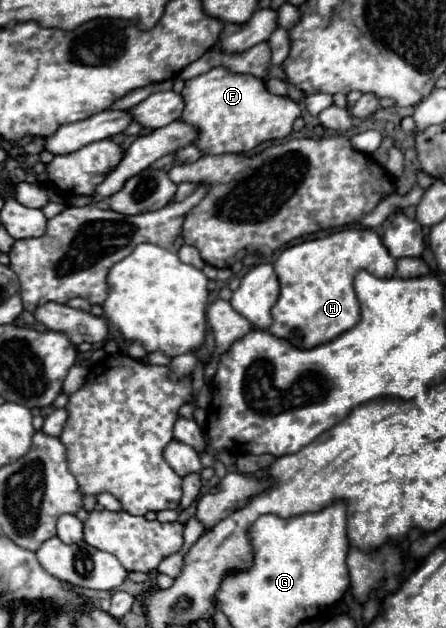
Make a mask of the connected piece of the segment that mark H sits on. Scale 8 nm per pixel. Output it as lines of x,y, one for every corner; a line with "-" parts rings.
346,228
326,238
286,248
274,262
274,270
280,280
280,298
272,306
272,324
268,332
300,350
310,350
334,340
358,324
360,304
352,288
356,272
366,270
378,278
392,278
396,260
374,230

